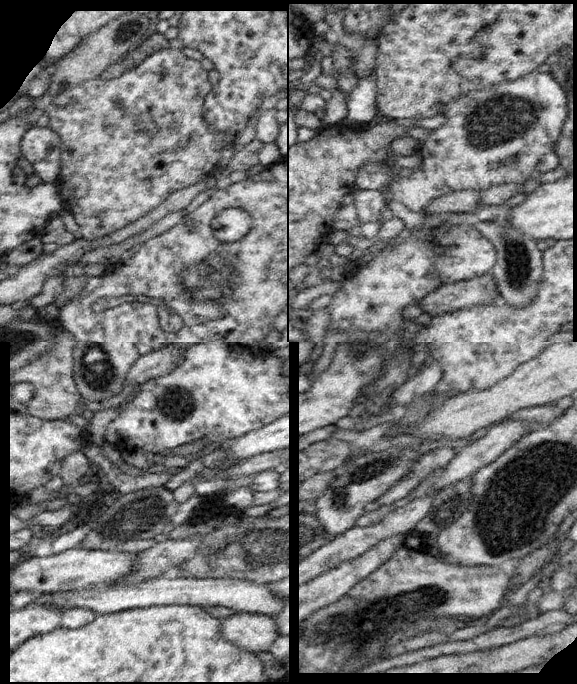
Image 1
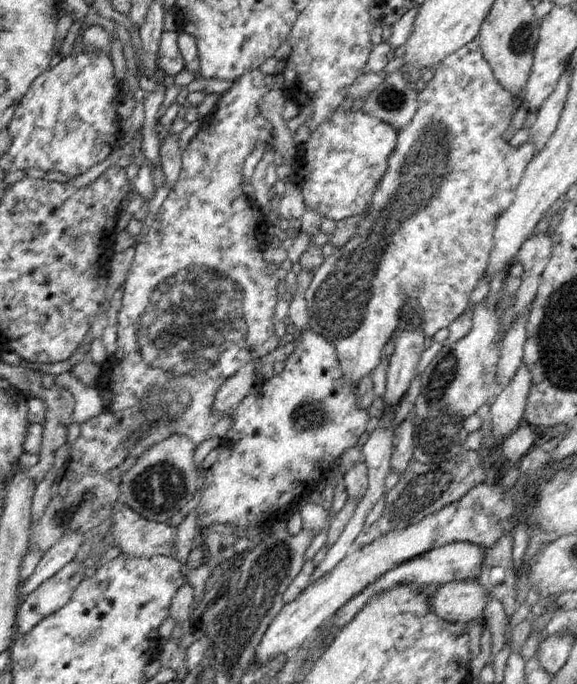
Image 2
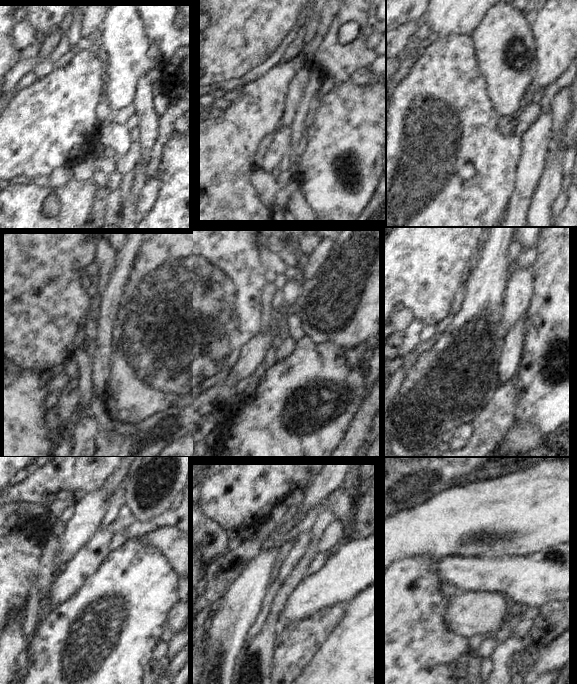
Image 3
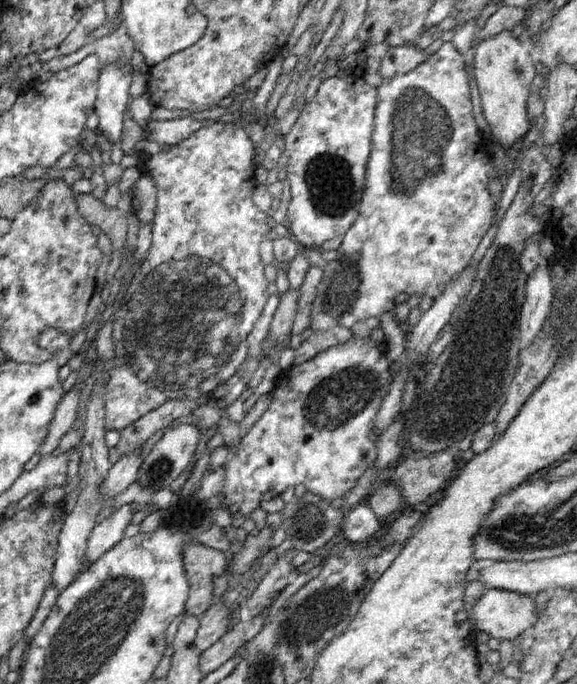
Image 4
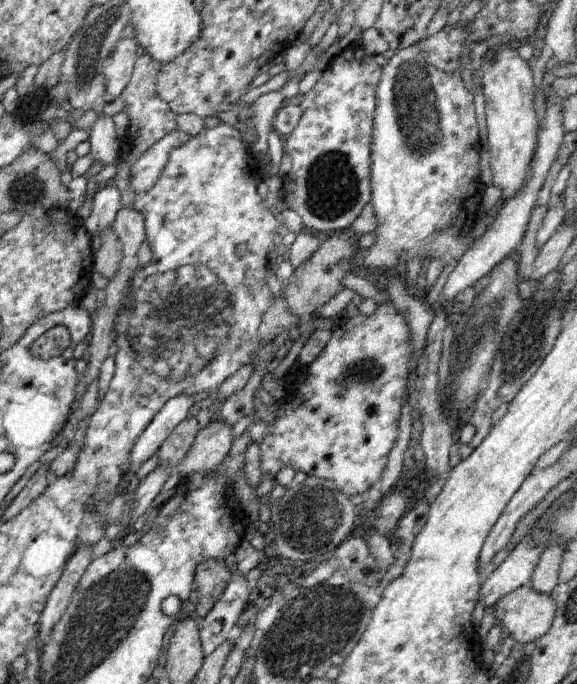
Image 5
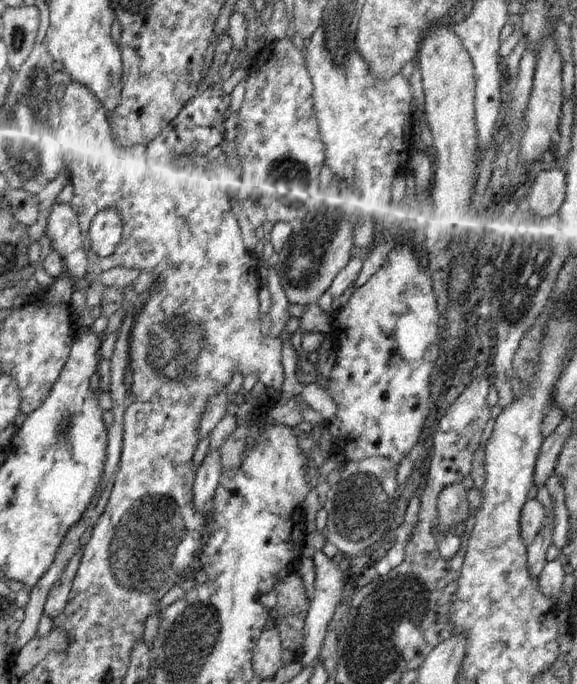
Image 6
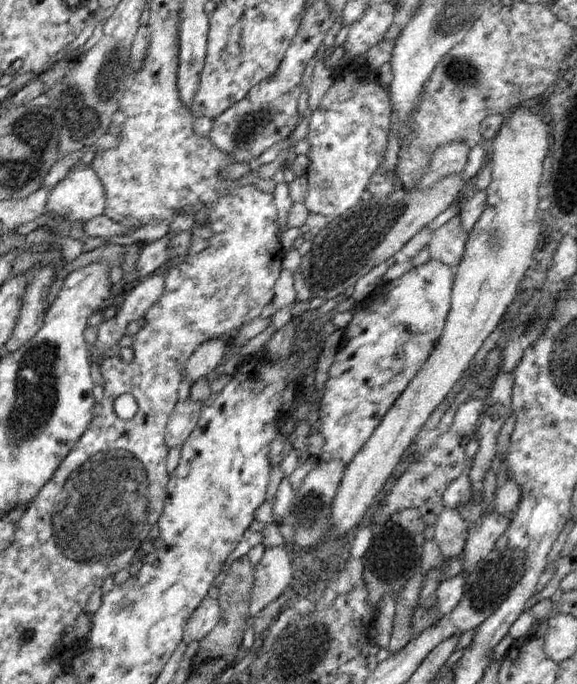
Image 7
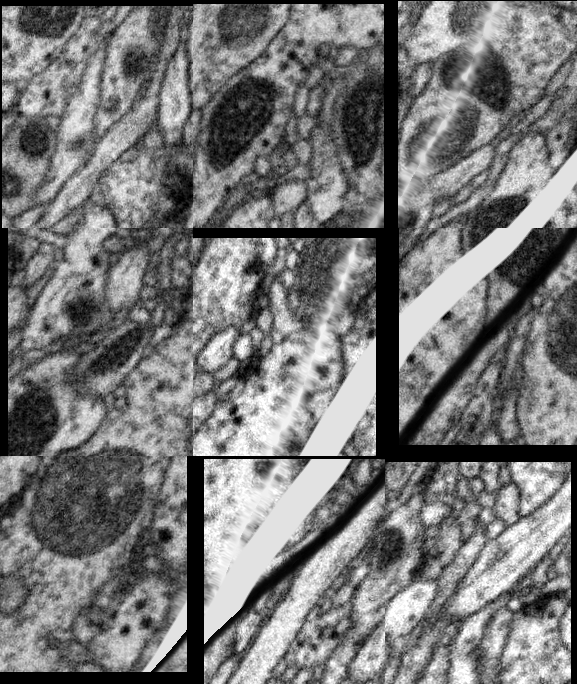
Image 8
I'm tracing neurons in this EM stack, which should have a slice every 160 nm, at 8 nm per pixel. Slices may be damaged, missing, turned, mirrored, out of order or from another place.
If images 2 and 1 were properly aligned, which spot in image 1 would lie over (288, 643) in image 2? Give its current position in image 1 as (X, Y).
(120, 576)

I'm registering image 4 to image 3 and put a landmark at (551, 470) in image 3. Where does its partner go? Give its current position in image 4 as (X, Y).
(568, 472)

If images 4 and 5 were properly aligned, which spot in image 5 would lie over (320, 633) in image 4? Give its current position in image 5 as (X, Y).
(322, 641)

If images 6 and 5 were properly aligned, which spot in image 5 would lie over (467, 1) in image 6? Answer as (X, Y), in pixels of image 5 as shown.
(551, 58)

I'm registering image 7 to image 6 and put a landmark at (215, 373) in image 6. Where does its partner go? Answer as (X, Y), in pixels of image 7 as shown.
(203, 353)

